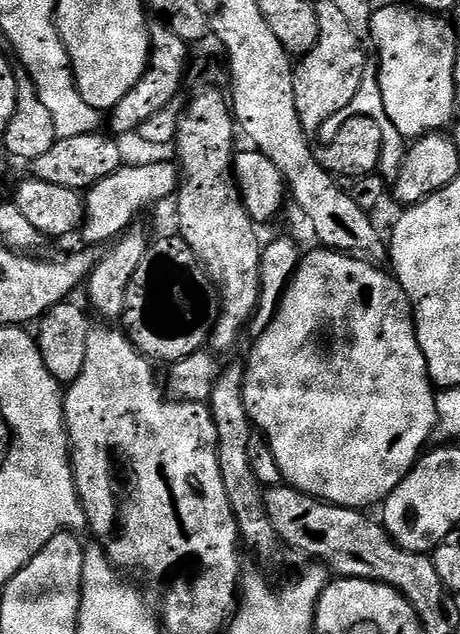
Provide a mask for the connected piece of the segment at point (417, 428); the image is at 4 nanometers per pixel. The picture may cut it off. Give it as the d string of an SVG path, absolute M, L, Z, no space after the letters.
M315 249L303 256L296 266L296 273L288 283L288 288L276 308L276 315L268 322L265 331L255 336L256 344L248 355L244 367L244 404L248 418L252 420L255 430L268 440L278 461L283 482L296 487L302 493L323 499L325 503L337 503L340 507L368 509L371 503L383 504L388 494L394 490L405 477L411 473L425 450L424 442L437 430L436 396L434 384L428 375L426 357L419 348L412 315L411 301L406 293L387 270L379 271L375 262L364 257L357 257L342 251Z

